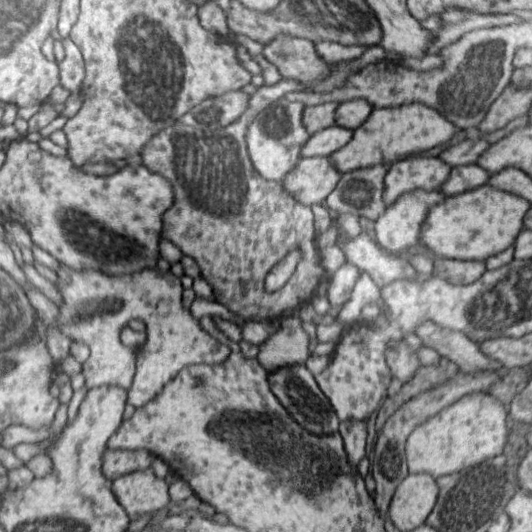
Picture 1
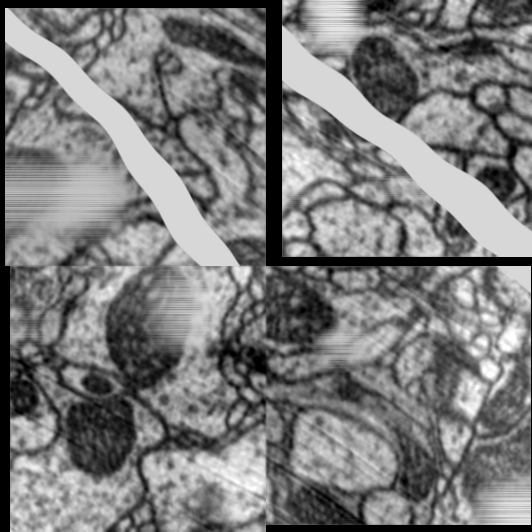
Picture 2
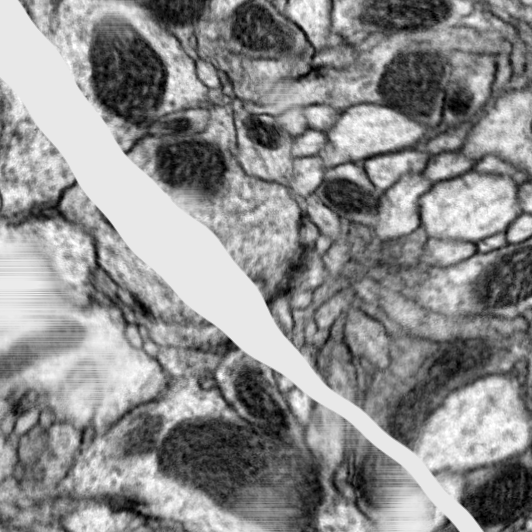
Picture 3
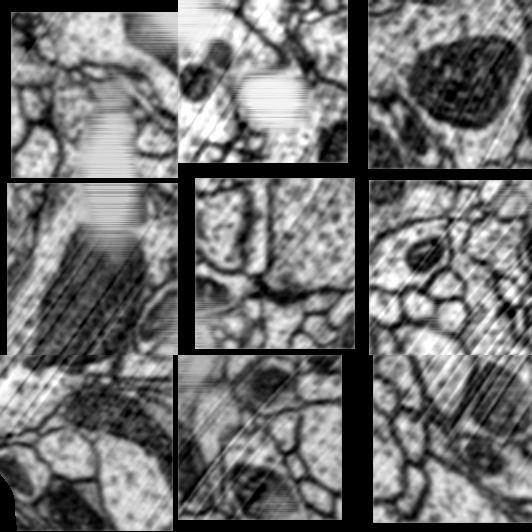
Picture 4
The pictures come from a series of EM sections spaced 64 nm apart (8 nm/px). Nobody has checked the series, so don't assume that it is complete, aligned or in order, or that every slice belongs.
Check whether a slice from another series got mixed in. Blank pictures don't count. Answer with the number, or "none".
none

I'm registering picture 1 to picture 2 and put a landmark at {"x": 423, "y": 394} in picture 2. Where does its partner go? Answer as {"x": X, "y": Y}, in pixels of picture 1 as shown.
{"x": 384, "y": 384}

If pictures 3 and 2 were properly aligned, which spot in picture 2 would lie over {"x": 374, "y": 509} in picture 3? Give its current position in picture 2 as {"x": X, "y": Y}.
{"x": 422, "y": 501}

